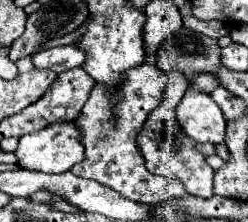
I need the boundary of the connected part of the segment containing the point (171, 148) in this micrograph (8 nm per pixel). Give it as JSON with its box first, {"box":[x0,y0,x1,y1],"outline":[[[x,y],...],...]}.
{"box":[137,69,215,198],"outline":[[[163,69],[163,73],[169,79],[167,91],[163,93],[163,101],[157,109],[153,109],[143,125],[143,129],[137,133],[137,147],[141,155],[145,157],[145,167],[151,173],[159,173],[169,179],[177,179],[183,183],[187,193],[201,198],[209,198],[213,193],[213,177],[215,172],[205,161],[205,157],[195,149],[193,139],[188,137],[180,128],[175,117],[175,109],[181,101],[189,81],[175,69]]]}

